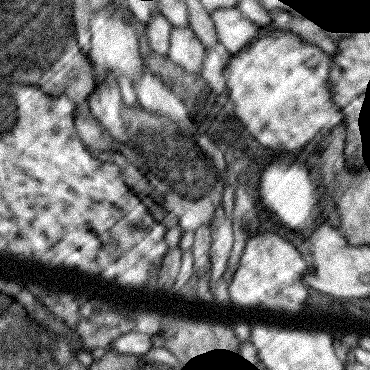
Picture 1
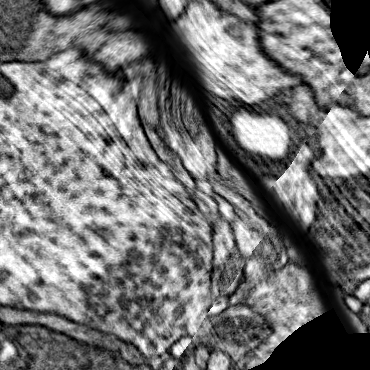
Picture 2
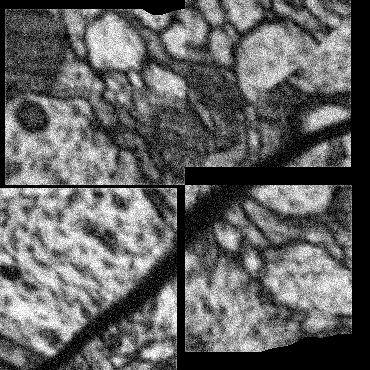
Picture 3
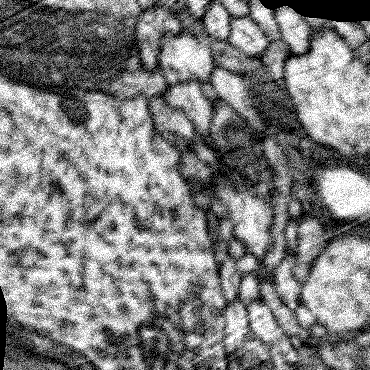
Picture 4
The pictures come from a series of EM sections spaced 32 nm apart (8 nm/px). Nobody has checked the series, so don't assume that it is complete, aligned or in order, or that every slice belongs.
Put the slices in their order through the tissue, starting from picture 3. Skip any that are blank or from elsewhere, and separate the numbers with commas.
3, 1, 2, 4

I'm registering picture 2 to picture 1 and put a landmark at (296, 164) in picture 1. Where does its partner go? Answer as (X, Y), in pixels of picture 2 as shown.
(263, 113)

